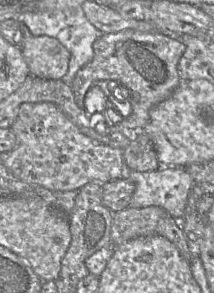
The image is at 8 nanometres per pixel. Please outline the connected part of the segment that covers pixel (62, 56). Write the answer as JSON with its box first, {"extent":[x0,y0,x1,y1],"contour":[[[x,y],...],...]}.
{"extent":[21,35,71,80],"contour":[[[31,35],[21,50],[33,76],[61,80],[68,72],[71,54],[56,38]]]}

